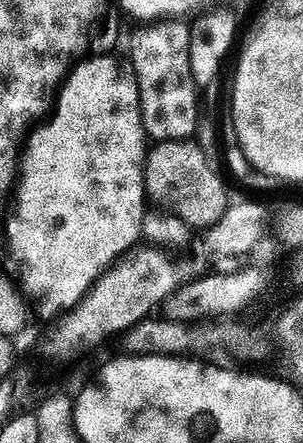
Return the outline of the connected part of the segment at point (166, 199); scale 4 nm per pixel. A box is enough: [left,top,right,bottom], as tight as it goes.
[146,139,228,231]

